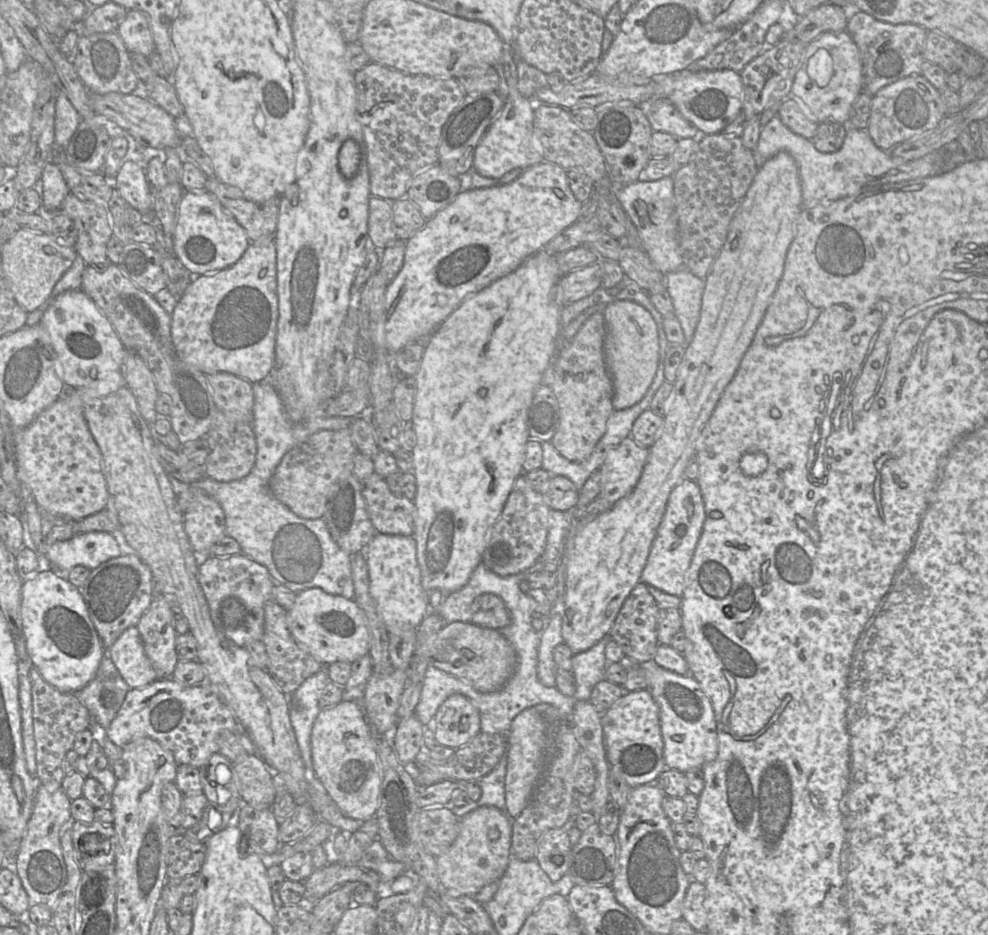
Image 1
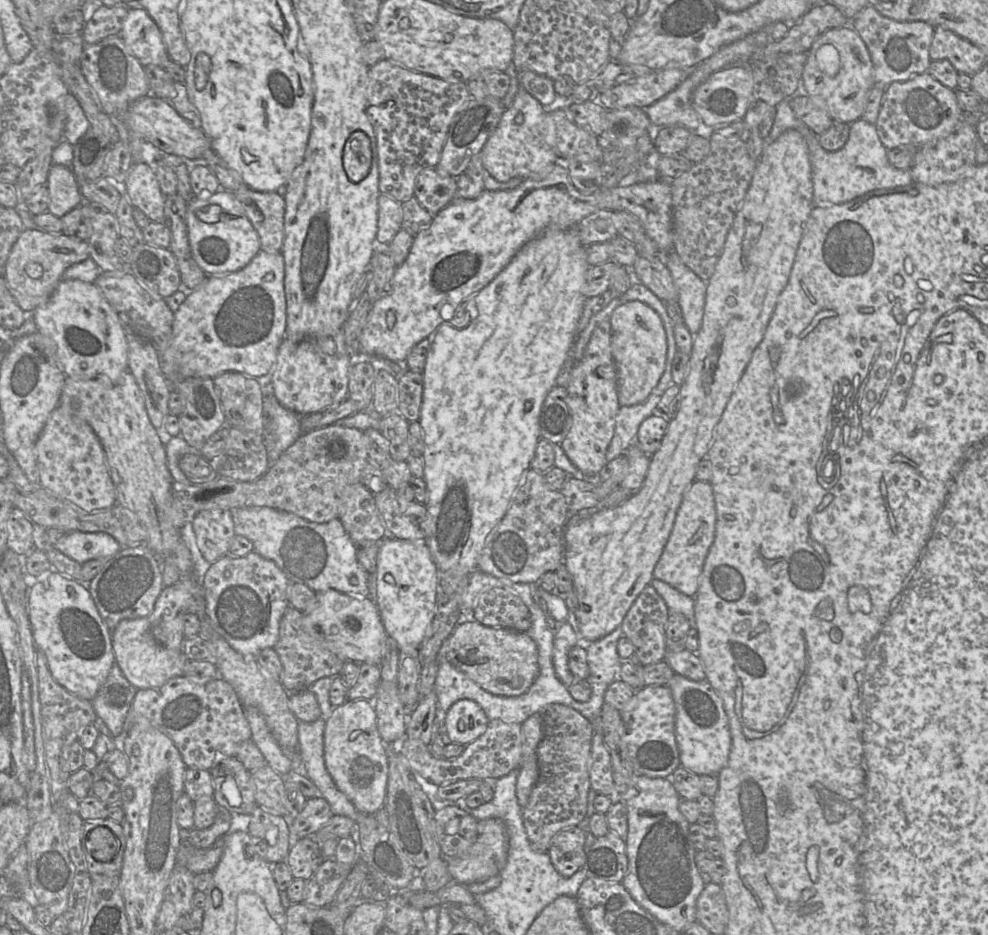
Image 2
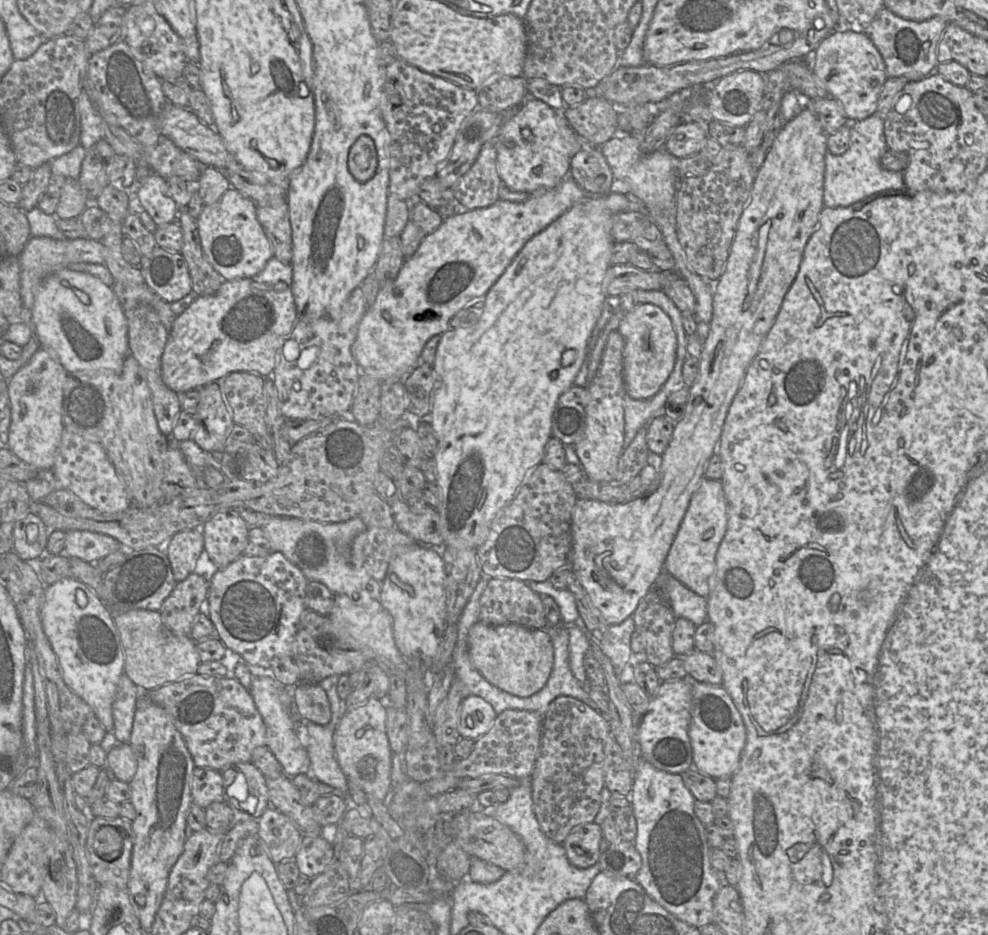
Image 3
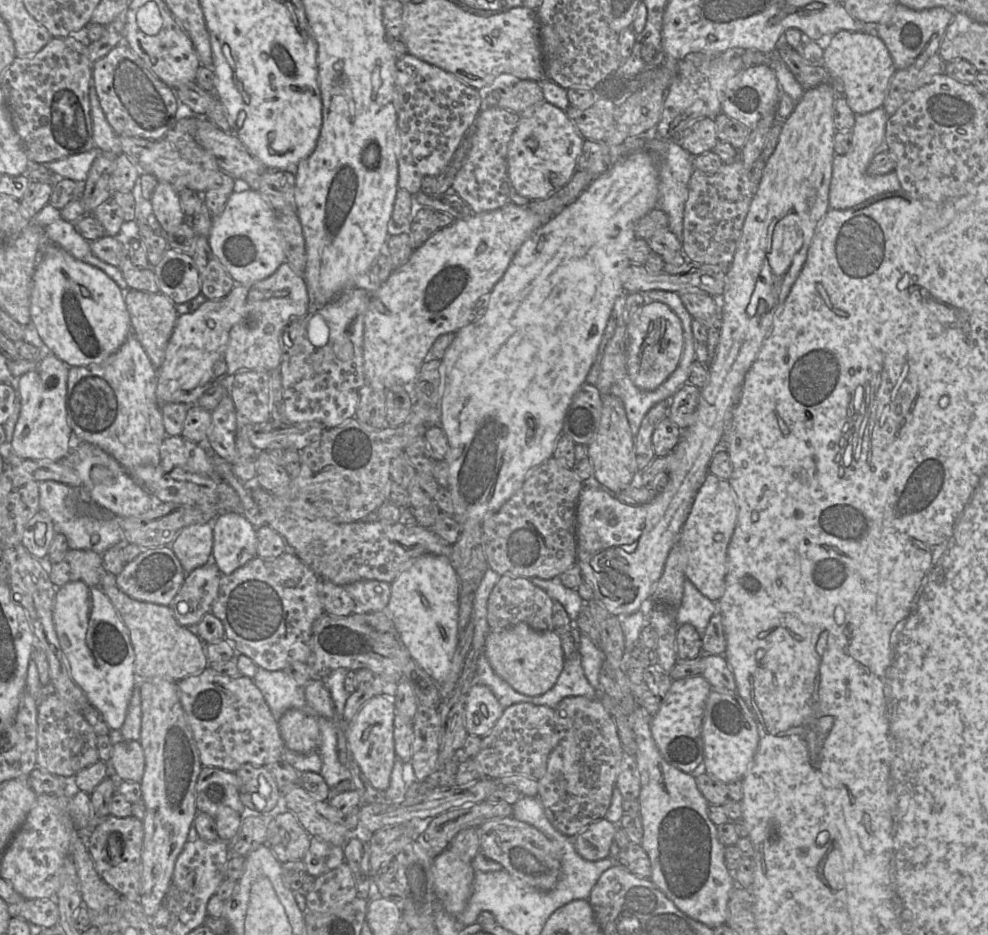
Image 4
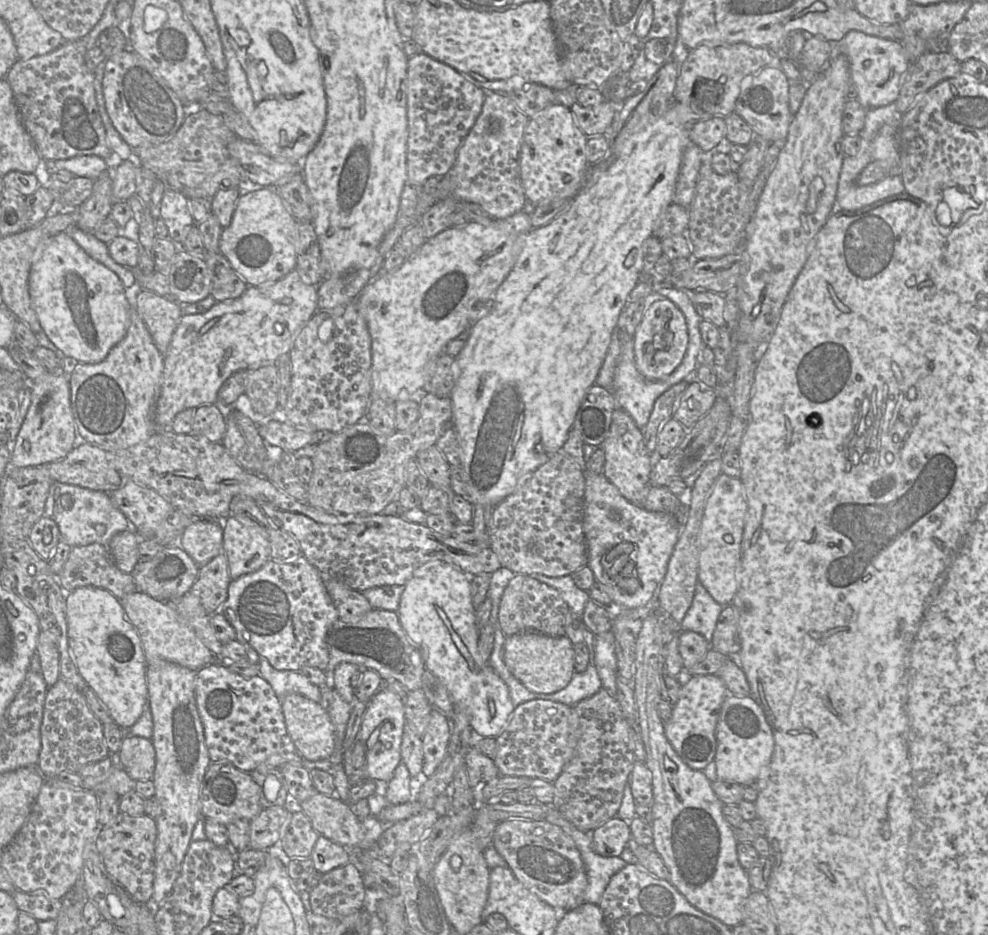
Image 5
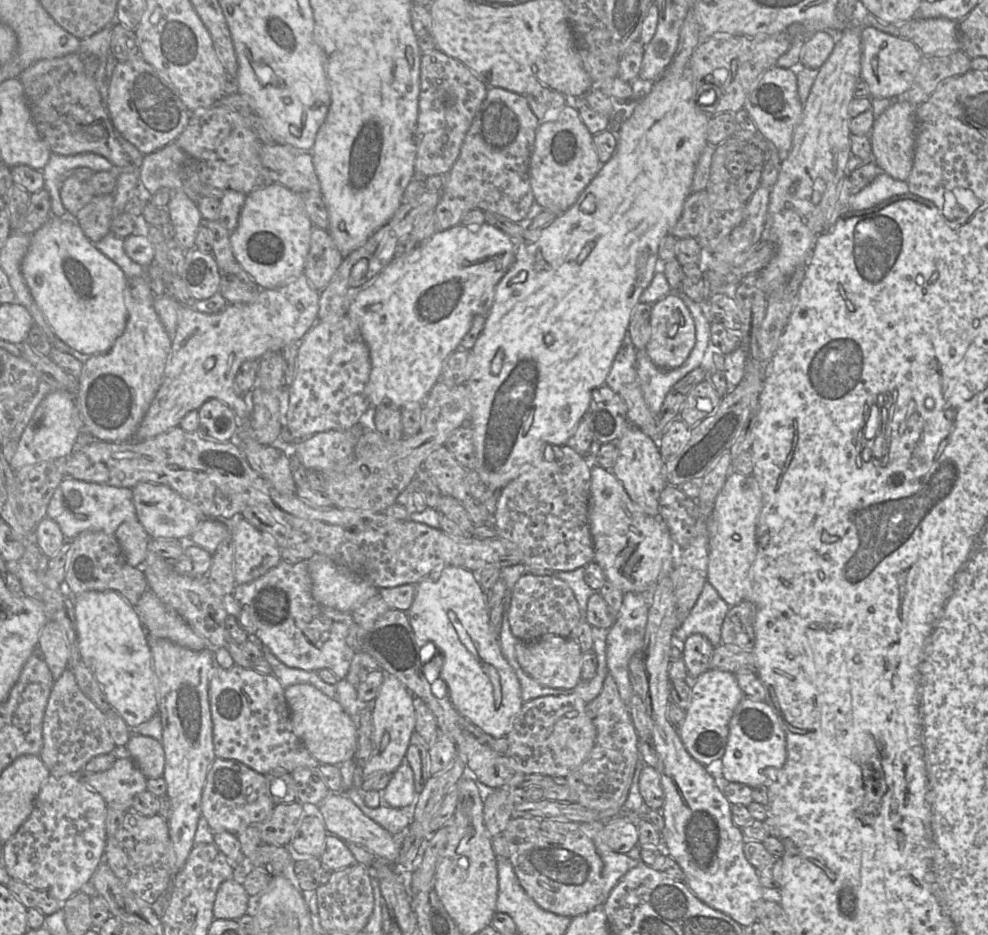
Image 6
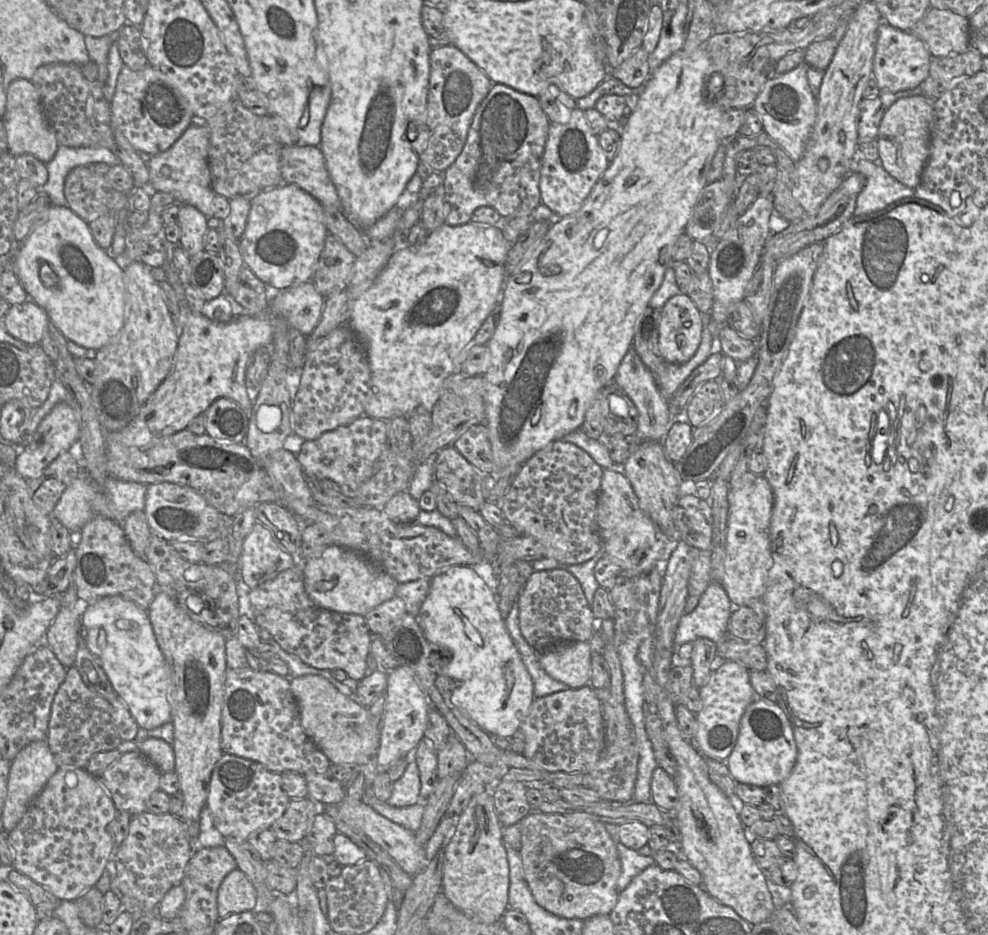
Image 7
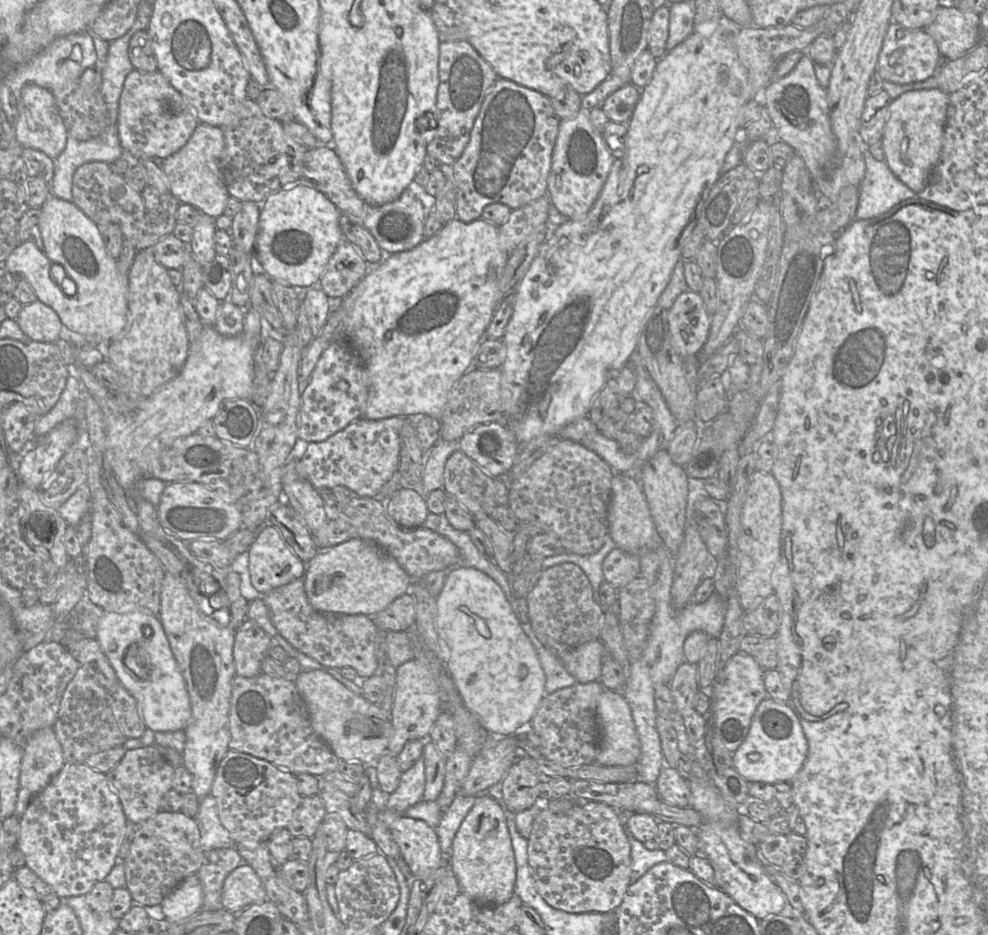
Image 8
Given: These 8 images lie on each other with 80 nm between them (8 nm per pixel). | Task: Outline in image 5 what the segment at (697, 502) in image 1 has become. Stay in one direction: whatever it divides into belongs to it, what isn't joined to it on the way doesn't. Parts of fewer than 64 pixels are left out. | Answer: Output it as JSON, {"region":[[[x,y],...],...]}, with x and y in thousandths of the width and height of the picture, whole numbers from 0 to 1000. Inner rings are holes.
{"region":[[[730,506],[715,537],[707,569],[706,621],[731,648],[741,646],[747,632],[756,550],[756,529],[750,512]]]}

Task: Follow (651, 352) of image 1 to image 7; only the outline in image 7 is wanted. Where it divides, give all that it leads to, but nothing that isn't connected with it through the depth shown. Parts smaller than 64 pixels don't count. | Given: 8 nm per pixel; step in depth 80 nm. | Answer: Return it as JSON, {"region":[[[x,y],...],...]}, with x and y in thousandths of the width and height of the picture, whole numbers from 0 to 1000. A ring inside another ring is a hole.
{"region":[[[694,314],[679,318],[670,328],[666,370],[677,389],[695,387],[705,375],[711,361],[712,341]]]}

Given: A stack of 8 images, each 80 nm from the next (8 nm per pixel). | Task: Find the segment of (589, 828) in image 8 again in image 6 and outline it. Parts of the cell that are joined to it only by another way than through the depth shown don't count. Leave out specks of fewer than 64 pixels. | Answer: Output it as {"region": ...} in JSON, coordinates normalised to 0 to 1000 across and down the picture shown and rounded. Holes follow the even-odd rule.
{"region":[[[519,875],[508,891],[526,947],[549,972],[580,982],[609,970],[610,921],[585,880],[559,875]]]}

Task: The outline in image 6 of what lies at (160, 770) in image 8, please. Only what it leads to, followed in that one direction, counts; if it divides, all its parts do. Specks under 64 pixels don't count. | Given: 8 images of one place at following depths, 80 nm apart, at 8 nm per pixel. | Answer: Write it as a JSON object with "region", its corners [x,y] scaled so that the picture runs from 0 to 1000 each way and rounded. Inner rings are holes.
{"region":[[[133,810],[120,811],[104,826],[76,828],[87,841],[100,848],[108,862],[131,867],[138,849],[148,846],[149,834]]]}

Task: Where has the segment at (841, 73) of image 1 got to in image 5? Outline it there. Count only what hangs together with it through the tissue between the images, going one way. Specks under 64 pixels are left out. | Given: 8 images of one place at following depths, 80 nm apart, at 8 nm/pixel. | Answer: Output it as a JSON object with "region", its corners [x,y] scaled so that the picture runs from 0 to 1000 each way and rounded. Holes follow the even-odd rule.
{"region":[[[861,32],[848,46],[842,47],[845,49],[845,57],[857,62],[866,107],[877,118],[897,113],[907,108],[913,91],[913,81],[922,68],[911,44]]]}

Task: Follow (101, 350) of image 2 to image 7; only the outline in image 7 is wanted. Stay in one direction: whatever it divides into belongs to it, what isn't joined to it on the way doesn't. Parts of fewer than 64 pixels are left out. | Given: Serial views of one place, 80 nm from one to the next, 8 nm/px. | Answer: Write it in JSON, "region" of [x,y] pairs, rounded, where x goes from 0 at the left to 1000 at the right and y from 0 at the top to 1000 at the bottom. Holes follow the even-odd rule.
{"region":[[[52,218],[47,227],[47,235],[43,237],[23,259],[20,259],[6,280],[6,287],[19,297],[24,309],[37,326],[44,329],[52,345],[70,364],[88,373],[100,374],[117,360],[126,349],[127,326],[127,289],[116,279],[111,268],[103,266],[95,257],[90,240],[75,228],[70,221]]]}

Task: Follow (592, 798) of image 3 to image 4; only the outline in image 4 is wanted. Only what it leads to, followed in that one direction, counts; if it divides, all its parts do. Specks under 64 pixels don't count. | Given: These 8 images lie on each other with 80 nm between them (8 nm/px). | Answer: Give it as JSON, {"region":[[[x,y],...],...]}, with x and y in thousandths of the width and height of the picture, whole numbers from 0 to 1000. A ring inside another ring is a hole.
{"region":[[[573,745],[562,756],[561,779],[564,796],[558,803],[553,826],[545,835],[544,853],[551,864],[558,882],[575,895],[588,890],[594,883],[612,875],[616,865],[632,801],[621,769],[605,747]]]}

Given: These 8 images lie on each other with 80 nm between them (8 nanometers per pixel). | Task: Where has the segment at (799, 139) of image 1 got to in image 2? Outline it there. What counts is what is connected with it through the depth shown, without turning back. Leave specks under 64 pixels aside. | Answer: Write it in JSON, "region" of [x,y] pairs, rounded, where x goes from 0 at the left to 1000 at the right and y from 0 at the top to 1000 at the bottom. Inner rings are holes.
{"region":[[[791,108],[785,114],[785,123],[775,152],[785,150],[797,139],[809,140],[817,151],[822,181],[824,220],[846,219],[859,216],[890,202],[905,202],[925,196],[921,181],[909,181],[901,175],[898,159],[892,153],[886,134],[872,127],[859,134],[859,147],[848,161],[839,163],[831,157],[828,144],[816,136],[803,121],[799,109]]]}

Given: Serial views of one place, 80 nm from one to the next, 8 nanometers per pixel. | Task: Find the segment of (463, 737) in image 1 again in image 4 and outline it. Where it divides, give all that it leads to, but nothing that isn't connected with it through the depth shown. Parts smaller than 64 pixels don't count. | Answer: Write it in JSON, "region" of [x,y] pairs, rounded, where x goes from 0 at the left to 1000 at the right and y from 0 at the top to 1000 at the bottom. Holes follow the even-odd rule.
{"region":[[[479,732],[472,745],[471,778],[474,786],[489,789],[508,766],[510,757],[489,732]]]}

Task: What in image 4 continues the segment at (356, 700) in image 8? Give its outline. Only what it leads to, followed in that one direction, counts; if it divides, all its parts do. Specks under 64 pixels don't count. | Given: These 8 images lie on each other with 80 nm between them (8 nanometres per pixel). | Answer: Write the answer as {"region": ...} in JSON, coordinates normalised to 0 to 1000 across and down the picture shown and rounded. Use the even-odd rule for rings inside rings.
{"region":[[[293,758],[282,769],[281,775],[290,800],[306,806],[321,804],[324,781],[320,765]]]}

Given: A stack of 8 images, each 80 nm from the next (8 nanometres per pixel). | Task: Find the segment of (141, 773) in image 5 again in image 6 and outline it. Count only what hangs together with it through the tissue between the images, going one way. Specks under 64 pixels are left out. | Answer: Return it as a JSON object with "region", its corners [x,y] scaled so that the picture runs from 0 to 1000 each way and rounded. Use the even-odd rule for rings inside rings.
{"region":[[[134,785],[127,798],[148,832],[165,830],[167,805],[162,793],[152,787]]]}

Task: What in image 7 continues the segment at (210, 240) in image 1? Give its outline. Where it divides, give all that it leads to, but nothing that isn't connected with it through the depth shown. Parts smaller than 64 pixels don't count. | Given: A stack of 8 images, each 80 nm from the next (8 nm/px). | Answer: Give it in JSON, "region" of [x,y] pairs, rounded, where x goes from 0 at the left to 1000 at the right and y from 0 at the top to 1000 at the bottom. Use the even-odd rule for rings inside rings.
{"region":[[[295,196],[266,204],[255,212],[253,217],[250,241],[242,256],[247,283],[274,311],[315,301],[332,251],[325,217]]]}

